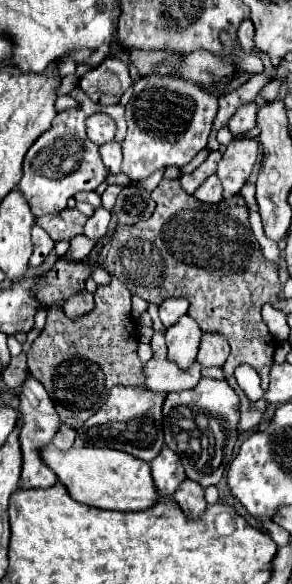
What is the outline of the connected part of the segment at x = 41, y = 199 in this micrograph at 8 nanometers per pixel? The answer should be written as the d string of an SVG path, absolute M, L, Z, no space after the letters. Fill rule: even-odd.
M79 87L71 91L71 97L77 101L77 107L57 113L53 119L53 127L31 145L23 161L23 179L19 181L19 189L29 199L35 217L63 211L67 207L69 197L79 191L95 191L109 177L109 169L103 167L99 147L91 143L85 133L85 119L89 115L105 111L119 125L119 139L123 139L127 131L123 105L103 107L99 103L93 103Z

